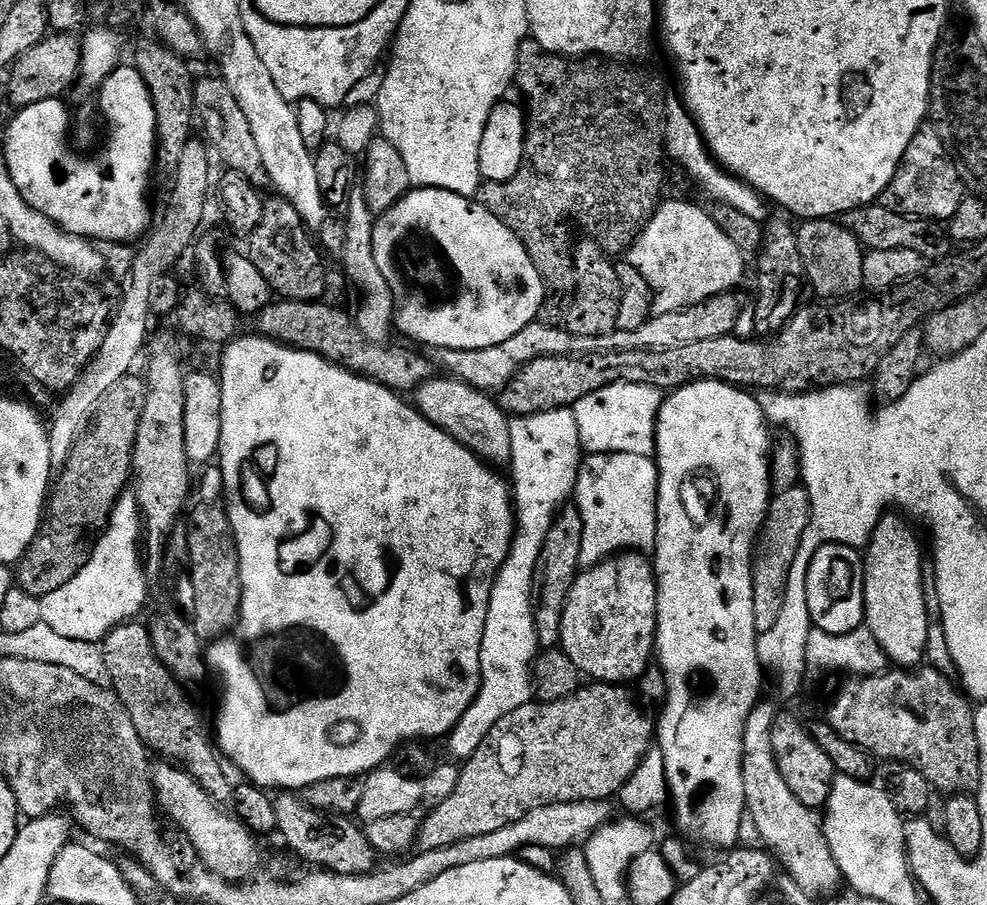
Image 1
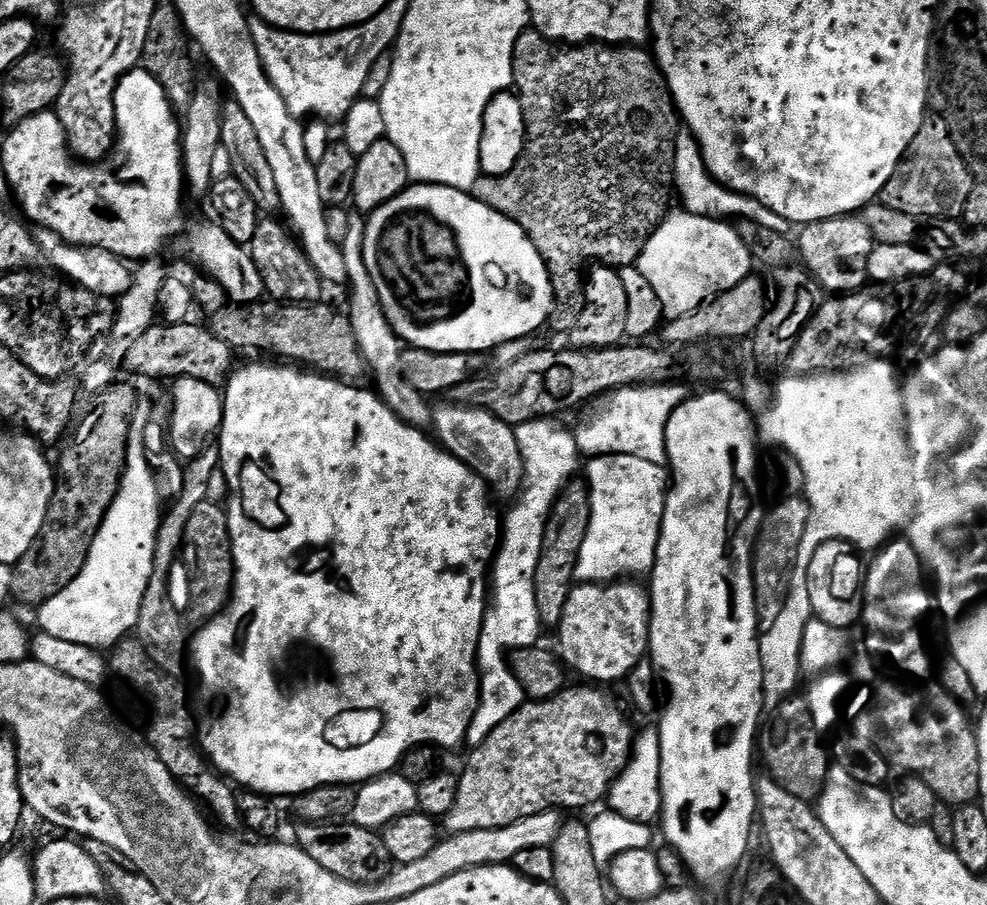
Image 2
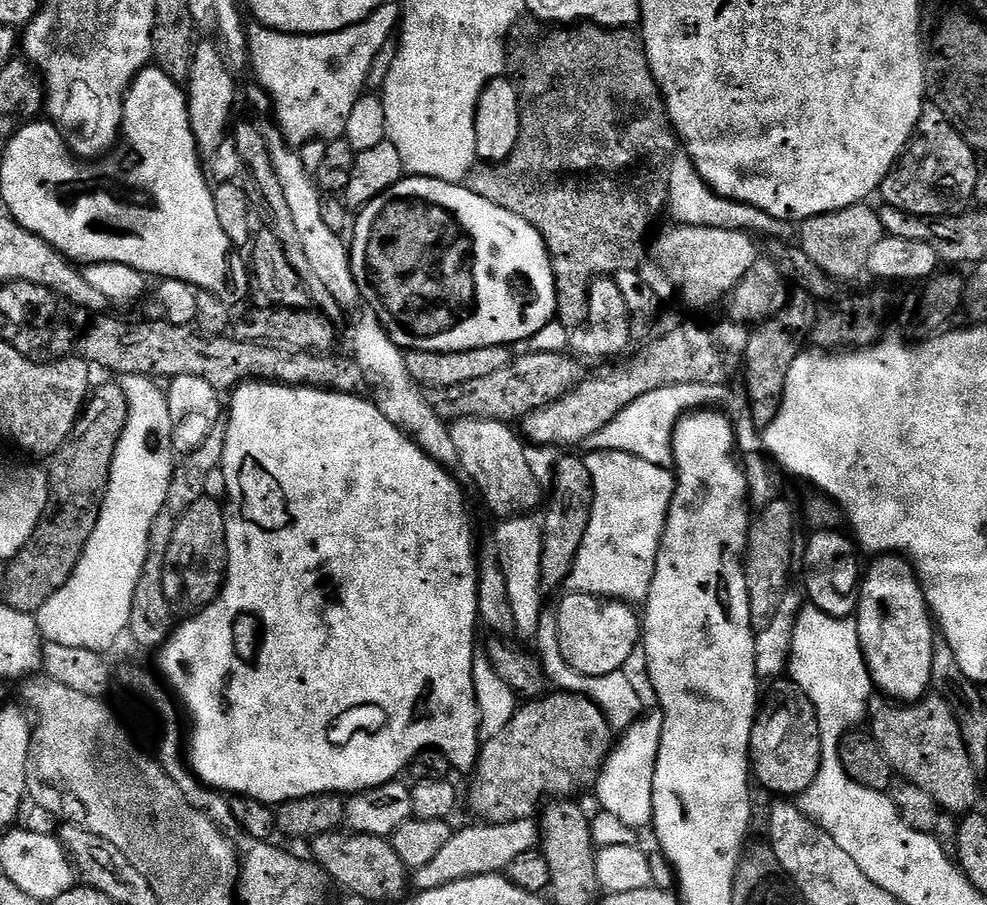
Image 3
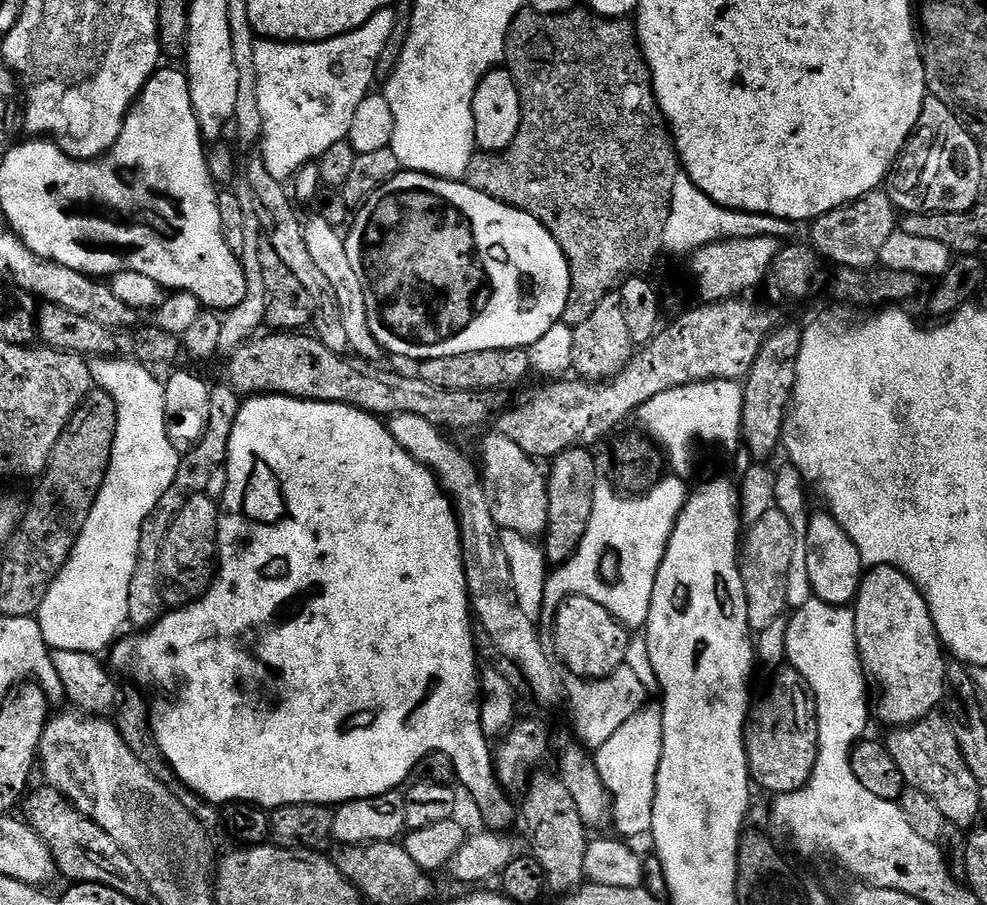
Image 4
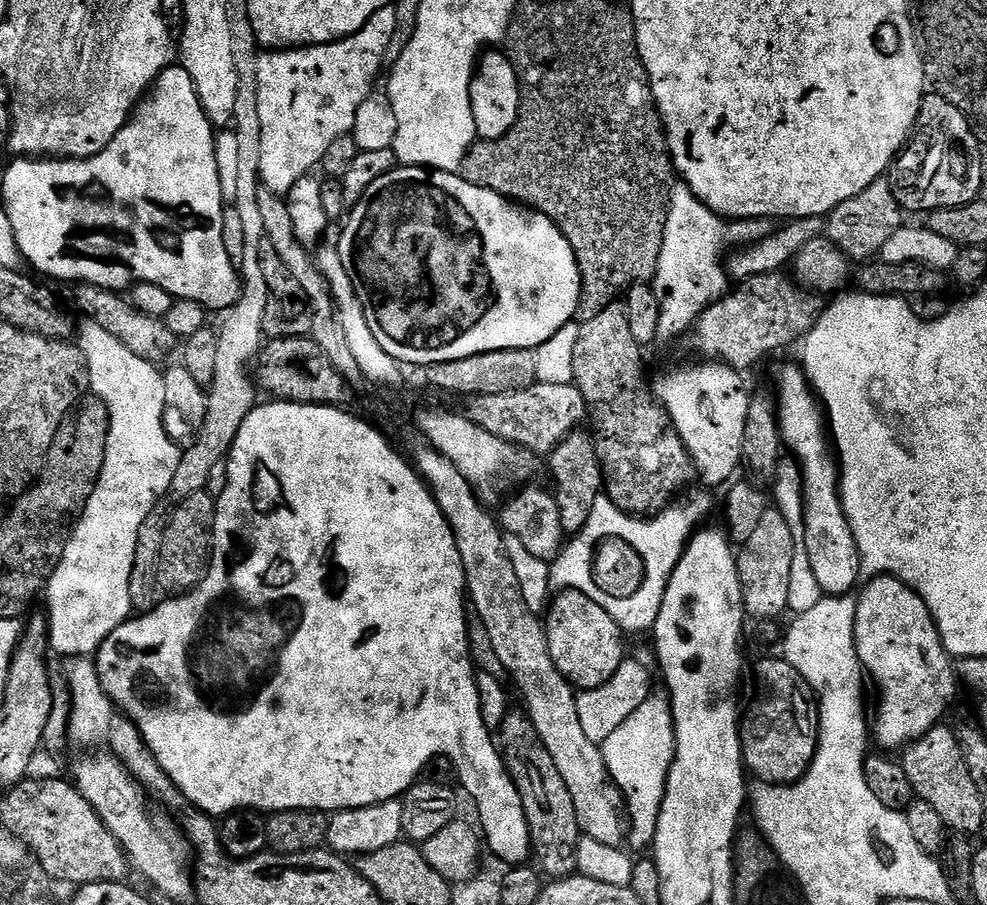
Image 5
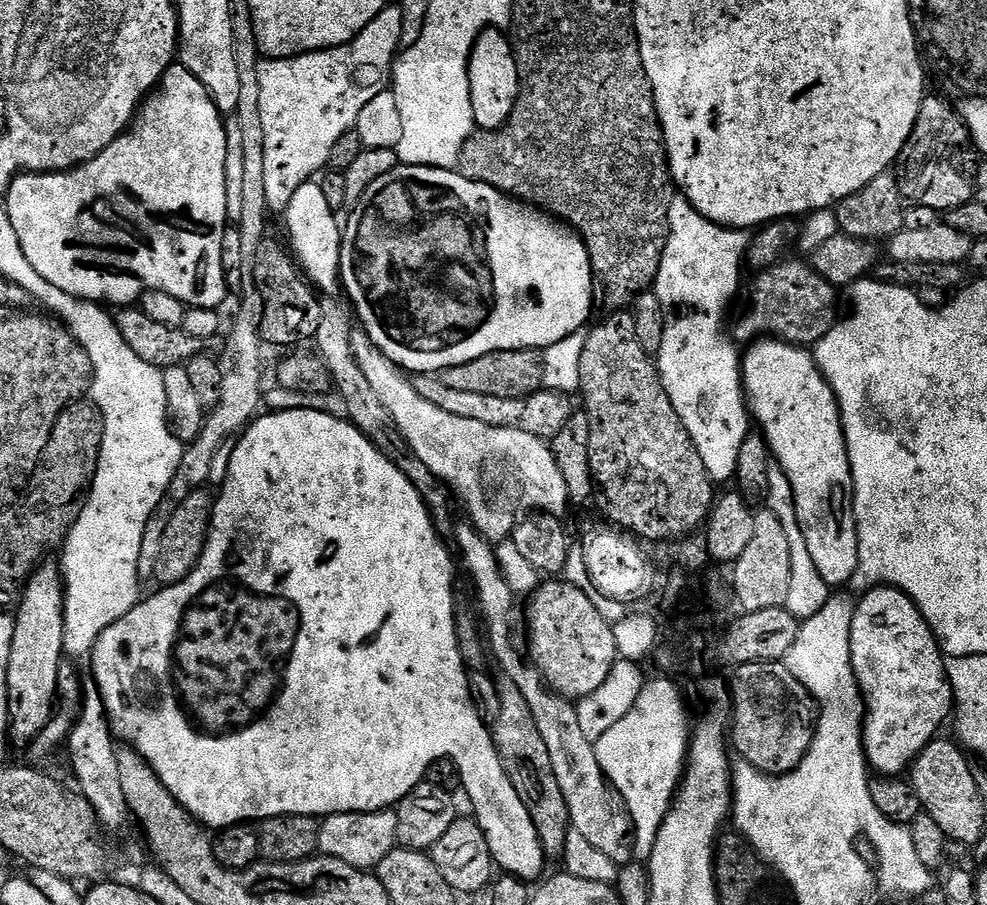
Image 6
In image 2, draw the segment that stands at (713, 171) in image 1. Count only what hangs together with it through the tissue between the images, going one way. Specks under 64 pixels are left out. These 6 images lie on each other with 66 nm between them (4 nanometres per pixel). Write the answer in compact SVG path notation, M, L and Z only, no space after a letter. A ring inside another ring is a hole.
M680 130L676 133L676 149L670 157L670 167L674 177L674 188L680 191L680 200L685 209L695 212L697 216L710 216L713 218L732 218L736 216L740 220L754 222L760 228L769 228L775 232L787 233L790 225L786 218L774 214L762 202L754 198L744 196L741 192L735 192L725 184L719 184L712 175L708 173L706 162L700 153L700 143L693 138L692 133L687 130Z

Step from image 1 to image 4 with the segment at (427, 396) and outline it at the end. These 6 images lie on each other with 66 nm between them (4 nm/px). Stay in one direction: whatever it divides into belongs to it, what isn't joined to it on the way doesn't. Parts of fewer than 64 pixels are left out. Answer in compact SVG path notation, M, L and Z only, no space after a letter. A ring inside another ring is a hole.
M489 432L489 436L480 444L478 467L484 477L484 489L492 502L494 522L498 522L501 530L506 532L517 532L533 538L543 537L548 531L550 494L541 465L501 432Z

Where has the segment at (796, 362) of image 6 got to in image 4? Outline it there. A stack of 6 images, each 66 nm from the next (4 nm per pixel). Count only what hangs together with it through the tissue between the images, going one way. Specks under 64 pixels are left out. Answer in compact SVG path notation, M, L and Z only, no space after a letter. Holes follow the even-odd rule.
M831 514L813 515L808 522L806 538L806 570L810 574L813 597L824 603L848 606L855 601L866 571L864 555L854 546L850 534Z

